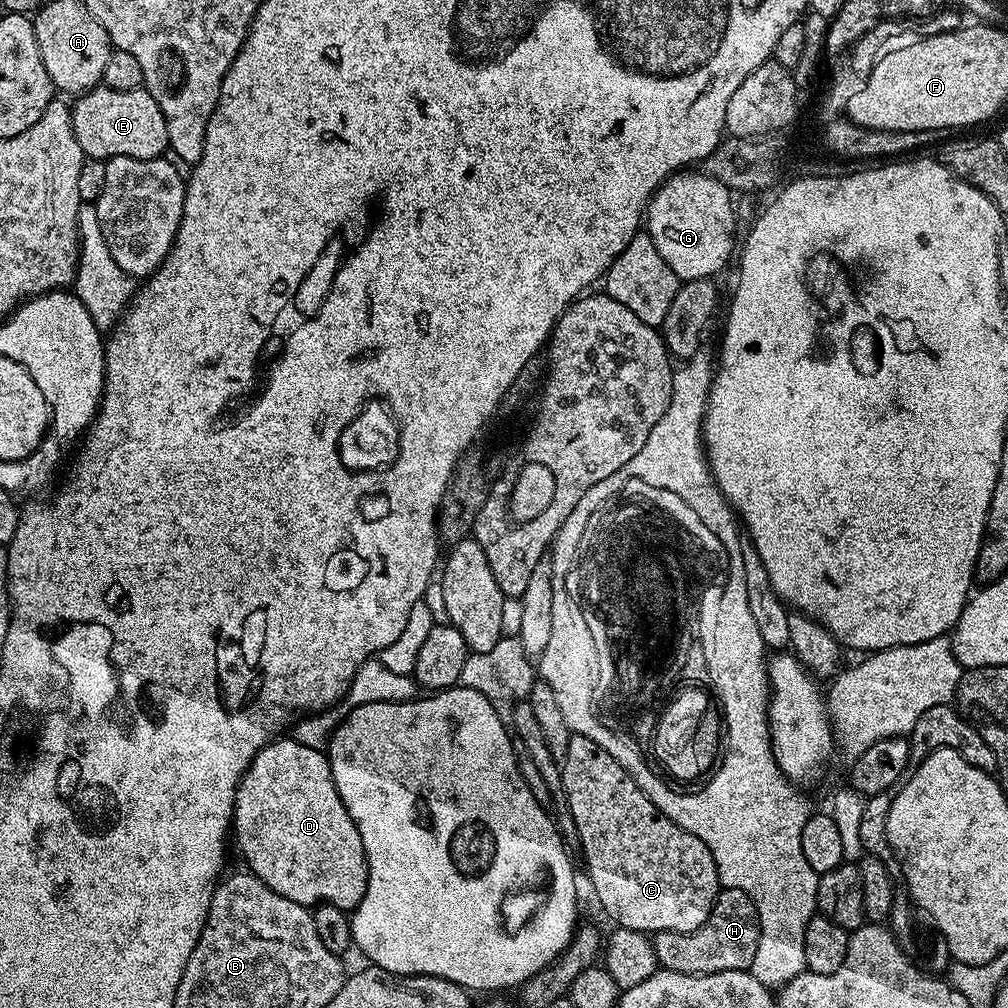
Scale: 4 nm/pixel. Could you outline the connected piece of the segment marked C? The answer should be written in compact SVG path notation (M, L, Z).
M575 734L570 738L560 780L564 783L568 812L574 818L574 826L578 826L578 851L584 855L583 867L598 890L603 915L609 916L613 925L645 934L693 932L701 928L722 887L706 842L670 822L624 767L590 738Z

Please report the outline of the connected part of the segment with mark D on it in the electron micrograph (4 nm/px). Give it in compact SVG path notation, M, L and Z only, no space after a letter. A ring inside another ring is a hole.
M291 738L273 739L252 759L236 787L236 804L232 808L232 828L236 844L244 851L247 871L256 876L274 894L290 898L305 906L329 904L345 910L359 906L368 885L368 859L362 846L362 834L346 810L334 786L327 755L321 749L302 746Z

